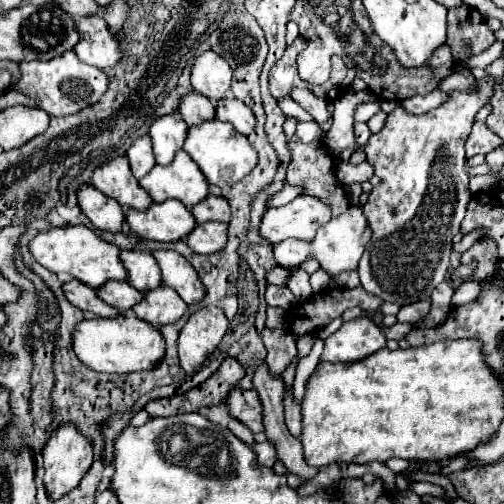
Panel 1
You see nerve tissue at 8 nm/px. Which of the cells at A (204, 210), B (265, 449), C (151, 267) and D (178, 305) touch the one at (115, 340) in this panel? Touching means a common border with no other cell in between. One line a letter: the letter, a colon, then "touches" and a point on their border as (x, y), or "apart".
A: apart
B: apart
C: apart
D: touches (146, 322)

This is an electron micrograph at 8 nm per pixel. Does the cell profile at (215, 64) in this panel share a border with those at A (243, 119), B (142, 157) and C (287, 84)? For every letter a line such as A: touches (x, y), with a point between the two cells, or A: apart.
A: touches (223, 98)
B: apart
C: apart

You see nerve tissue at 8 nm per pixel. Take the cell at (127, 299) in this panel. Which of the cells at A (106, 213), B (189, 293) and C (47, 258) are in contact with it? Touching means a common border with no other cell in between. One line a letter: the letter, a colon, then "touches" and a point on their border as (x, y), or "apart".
A: apart
B: apart
C: touches (111, 279)

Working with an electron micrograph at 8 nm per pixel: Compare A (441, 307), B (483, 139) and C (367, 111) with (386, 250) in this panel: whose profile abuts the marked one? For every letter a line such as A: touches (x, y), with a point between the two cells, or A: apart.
A: touches (435, 287)
B: touches (466, 139)
C: touches (357, 105)

